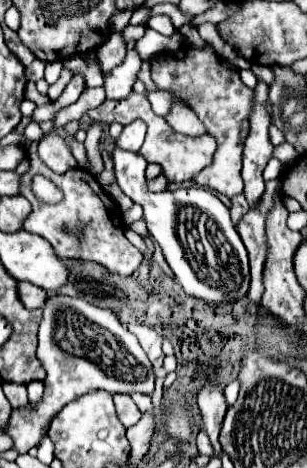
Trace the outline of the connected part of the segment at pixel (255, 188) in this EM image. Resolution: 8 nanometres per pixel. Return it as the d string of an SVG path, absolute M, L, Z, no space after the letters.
M258 82L254 88L254 100L256 106L250 116L250 134L246 138L244 146L244 166L242 166L242 178L244 178L244 196L252 206L262 198L264 194L264 178L262 170L266 168L268 160L272 158L272 142L268 138L268 126L270 126L270 116L264 108L268 100L268 86Z

